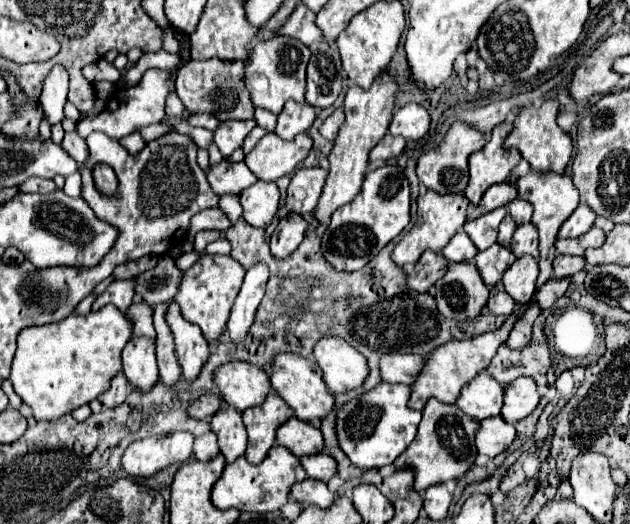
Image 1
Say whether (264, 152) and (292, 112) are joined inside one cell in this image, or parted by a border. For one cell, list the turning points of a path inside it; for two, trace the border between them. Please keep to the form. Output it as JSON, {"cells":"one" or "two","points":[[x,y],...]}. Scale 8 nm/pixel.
{"cells":"two","points":[[274,131],[280,138],[282,138],[282,140],[289,141],[292,141],[298,134],[308,133]]}

